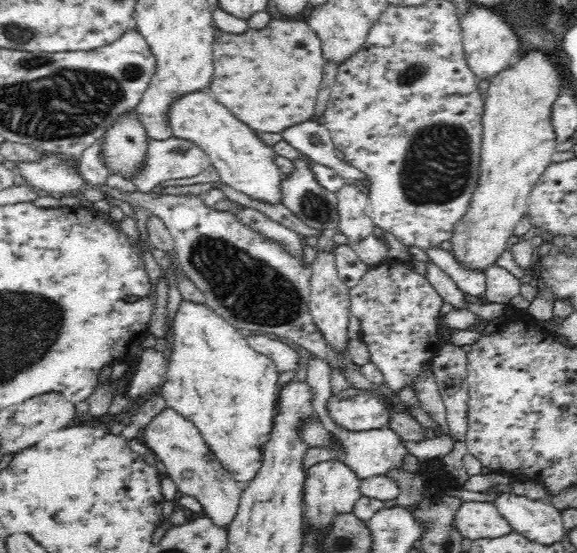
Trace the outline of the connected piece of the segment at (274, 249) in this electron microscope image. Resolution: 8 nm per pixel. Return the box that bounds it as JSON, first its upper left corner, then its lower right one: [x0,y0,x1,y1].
[102,186,374,388]

